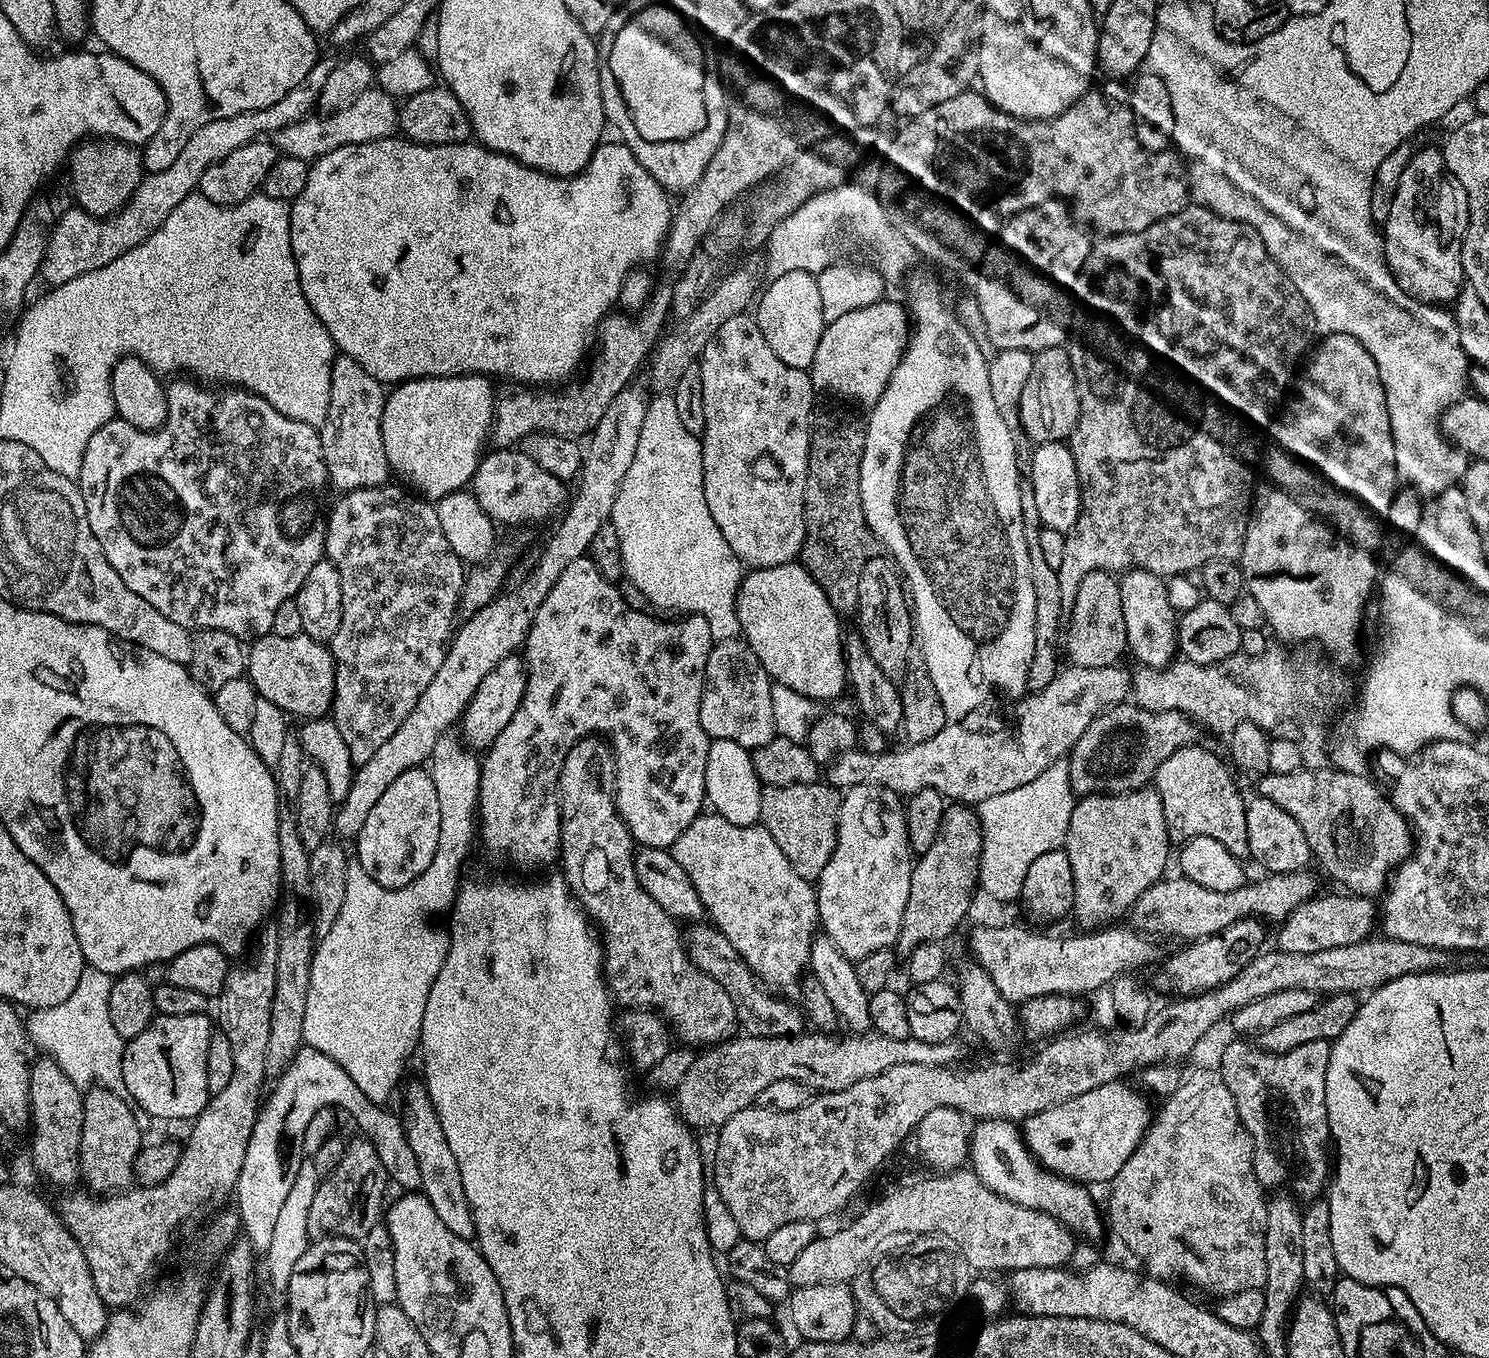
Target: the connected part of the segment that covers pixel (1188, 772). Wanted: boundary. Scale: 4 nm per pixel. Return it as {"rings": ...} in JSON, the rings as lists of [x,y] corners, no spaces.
{"rings":[[[1195,743],[1182,750],[1174,750],[1174,754],[1170,754],[1170,758],[1166,758],[1156,771],[1154,787],[1162,798],[1169,841],[1183,842],[1195,836],[1209,836],[1218,838],[1230,854],[1247,857],[1246,800],[1240,797],[1237,777],[1223,759],[1220,761],[1210,749],[1200,747]]]}

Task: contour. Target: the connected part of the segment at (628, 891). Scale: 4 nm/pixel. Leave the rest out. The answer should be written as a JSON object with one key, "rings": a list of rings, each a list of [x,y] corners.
{"rings":[[[594,735],[582,738],[566,754],[560,771],[560,855],[559,867],[568,891],[588,913],[589,921],[598,929],[604,946],[604,976],[610,995],[621,1009],[642,1008],[660,1013],[674,1029],[674,1036],[684,1046],[721,1044],[737,1031],[734,1002],[726,990],[702,974],[684,949],[681,929],[670,914],[662,910],[638,882],[635,873],[634,841],[626,822],[616,808],[616,754],[607,740]]]}

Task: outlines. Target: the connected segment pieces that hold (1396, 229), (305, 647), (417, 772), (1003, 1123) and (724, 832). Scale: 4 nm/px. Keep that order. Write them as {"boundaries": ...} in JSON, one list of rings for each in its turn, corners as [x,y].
{"boundaries":[[[[1439,147],[1413,151],[1402,178],[1398,178],[1396,193],[1390,206],[1390,214],[1382,221],[1384,257],[1392,277],[1398,282],[1401,292],[1424,304],[1448,306],[1455,301],[1460,289],[1465,287],[1464,267],[1462,266],[1462,242],[1468,231],[1468,199],[1462,182],[1450,174],[1444,161],[1444,153]]],[[[271,634],[257,636],[246,652],[246,675],[259,699],[274,702],[274,706],[281,708],[289,717],[300,716],[301,721],[319,720],[331,713],[332,699],[336,696],[336,663],[331,647],[323,640],[303,634],[294,638],[278,638]]],[[[424,766],[411,768],[382,793],[374,810],[370,810],[362,830],[354,837],[354,859],[378,886],[401,888],[430,866],[438,850],[439,833],[438,790],[434,790],[432,773]]],[[[982,1120],[970,1132],[970,1168],[987,1188],[1002,1198],[1030,1210],[1050,1214],[1069,1232],[1089,1241],[1099,1241],[1102,1212],[1096,1209],[1085,1185],[1049,1172],[1036,1163],[1024,1144],[1021,1129],[1010,1120]]],[[[701,814],[694,818],[694,822],[690,822],[690,826],[686,826],[686,830],[682,830],[682,834],[678,834],[670,851],[690,876],[712,927],[726,934],[730,946],[738,950],[746,966],[761,984],[776,994],[795,993],[808,968],[820,915],[815,887],[803,880],[795,872],[794,866],[790,866],[790,858],[782,854],[782,849],[778,847],[778,842],[774,842],[770,830],[766,830],[759,822],[750,826],[738,826],[715,814]]]]}

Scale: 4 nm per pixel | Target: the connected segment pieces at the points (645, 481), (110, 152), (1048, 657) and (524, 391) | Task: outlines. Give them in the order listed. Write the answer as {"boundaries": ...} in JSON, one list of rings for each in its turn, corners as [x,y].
{"boundaries":[[[[670,394],[657,395],[654,406],[650,406],[646,410],[646,419],[642,421],[642,434],[638,434],[638,450],[634,450],[634,462],[630,462],[630,470],[626,470],[626,478],[622,478],[618,498],[614,498],[614,510],[610,523],[614,526],[614,530],[618,530],[618,542],[622,550],[626,580],[642,590],[652,606],[673,608],[674,611],[680,612],[679,614],[691,614],[706,618],[710,622],[710,634],[713,641],[734,640],[741,635],[738,614],[736,613],[736,595],[740,589],[742,565],[734,554],[734,550],[730,550],[730,546],[726,546],[726,538],[722,538],[722,530],[718,530],[718,526],[714,526],[714,518],[710,515],[710,506],[706,506],[700,442],[701,437],[690,434],[690,430],[686,430],[686,425],[680,421],[678,410],[674,406],[674,398]]],[[[88,138],[68,153],[66,172],[72,183],[72,196],[83,212],[109,217],[120,211],[146,175],[144,157],[131,144],[107,138]]],[[[999,350],[988,361],[990,374],[990,395],[994,398],[994,407],[998,409],[1006,430],[1010,430],[1010,438],[1014,442],[1016,465],[1020,471],[1021,479],[1018,498],[1022,498],[1022,534],[1026,538],[1026,554],[1030,558],[1030,582],[1034,582],[1034,658],[1030,662],[1028,671],[1028,688],[1037,692],[1042,686],[1050,686],[1056,677],[1058,663],[1056,664],[1056,648],[1062,644],[1062,619],[1065,615],[1062,610],[1062,589],[1058,586],[1058,574],[1055,568],[1049,566],[1042,555],[1042,546],[1038,543],[1038,534],[1042,527],[1038,518],[1038,505],[1034,502],[1034,486],[1032,485],[1032,450],[1033,445],[1024,433],[1020,424],[1020,403],[1022,390],[1026,381],[1030,379],[1030,366],[1033,353],[1026,350]]],[[[657,283],[652,289],[652,296],[639,312],[625,314],[616,310],[600,321],[600,345],[597,346],[596,353],[595,348],[591,353],[590,363],[587,365],[588,373],[581,384],[569,383],[564,386],[569,388],[561,387],[559,390],[516,386],[513,387],[513,392],[506,393],[501,400],[499,397],[494,404],[495,447],[510,448],[519,445],[531,432],[558,434],[574,441],[587,437],[594,430],[594,426],[598,426],[602,414],[606,414],[606,406],[610,406],[610,402],[614,402],[614,398],[618,398],[618,394],[622,394],[622,390],[637,379],[636,371],[639,368],[641,371],[651,357],[653,348],[665,331],[664,323],[670,320],[672,287],[671,283]]]]}

